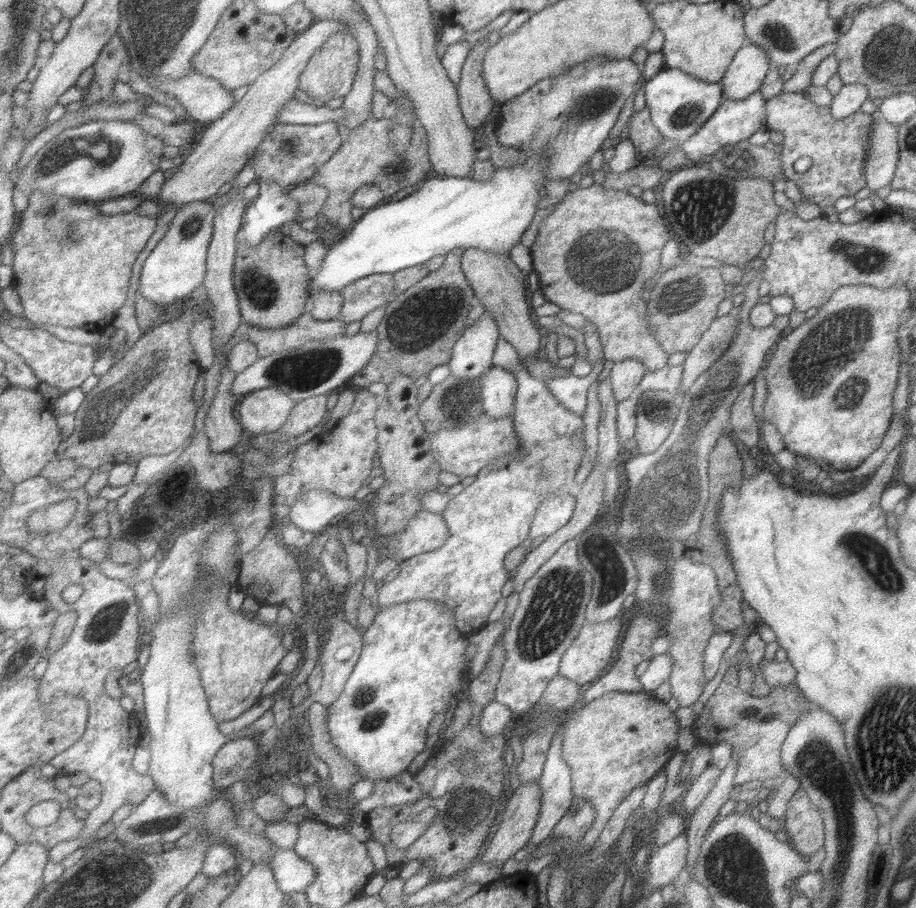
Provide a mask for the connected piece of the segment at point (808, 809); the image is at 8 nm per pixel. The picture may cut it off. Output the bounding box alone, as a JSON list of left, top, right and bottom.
[783,788,825,858]

